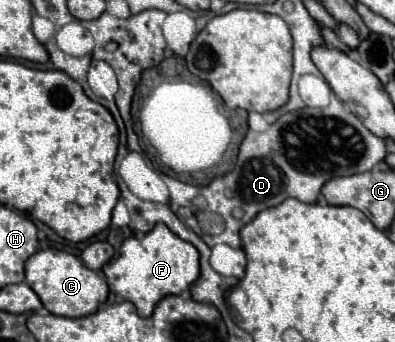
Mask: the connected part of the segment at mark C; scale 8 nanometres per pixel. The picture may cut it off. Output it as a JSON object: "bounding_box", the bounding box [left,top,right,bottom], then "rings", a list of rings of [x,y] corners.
{"bounding_box":[25,249,109,317],"rings":[[[53,249],[37,251],[25,261],[25,281],[37,293],[49,313],[63,317],[91,315],[91,311],[97,311],[105,303],[109,293],[107,281],[97,275],[97,271],[87,269],[79,257]]]}

